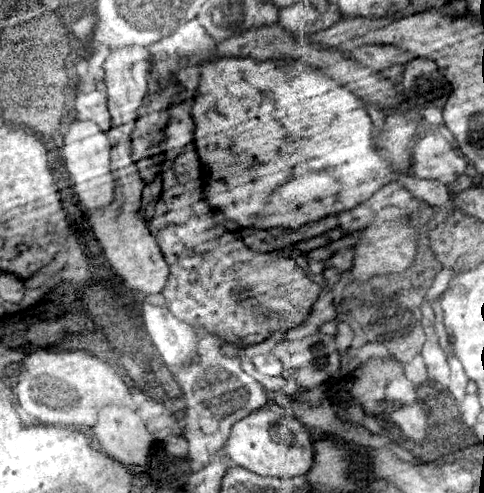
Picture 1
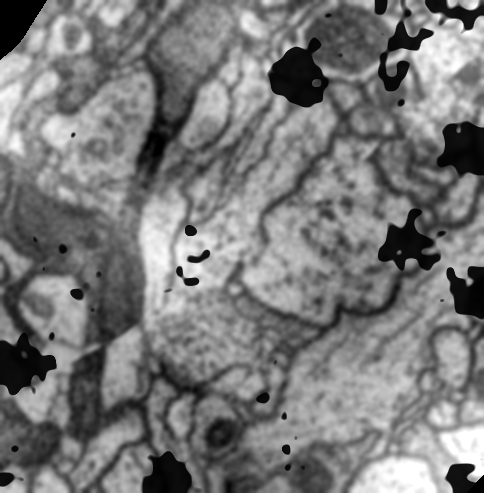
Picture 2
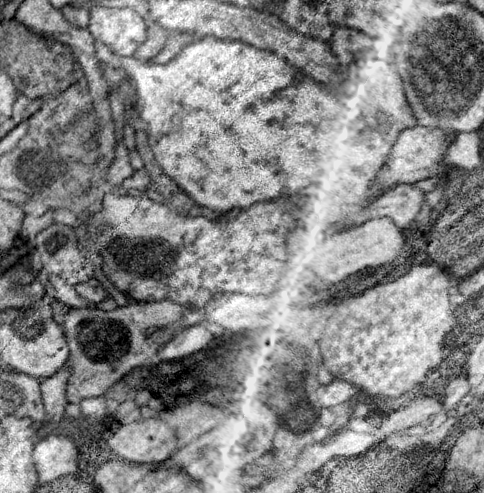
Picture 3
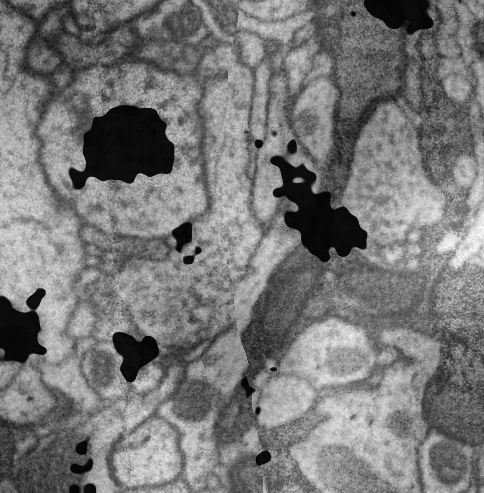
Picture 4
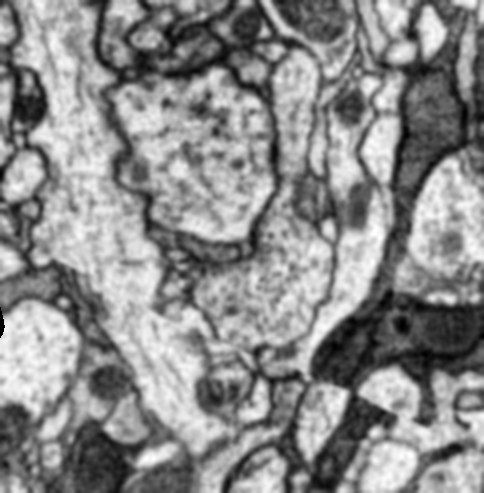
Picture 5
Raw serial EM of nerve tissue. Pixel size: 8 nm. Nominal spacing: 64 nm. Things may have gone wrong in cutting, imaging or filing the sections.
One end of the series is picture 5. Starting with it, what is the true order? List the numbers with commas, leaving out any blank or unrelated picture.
5, 2, 4, 1, 3

